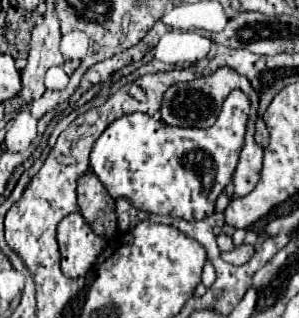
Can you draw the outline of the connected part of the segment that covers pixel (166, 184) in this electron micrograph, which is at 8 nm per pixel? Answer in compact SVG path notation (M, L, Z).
M235 89L223 101L219 119L209 129L169 127L145 113L115 119L95 141L89 165L113 199L127 197L147 213L175 215L187 221L213 215L217 197L235 175L249 121L249 97Z

